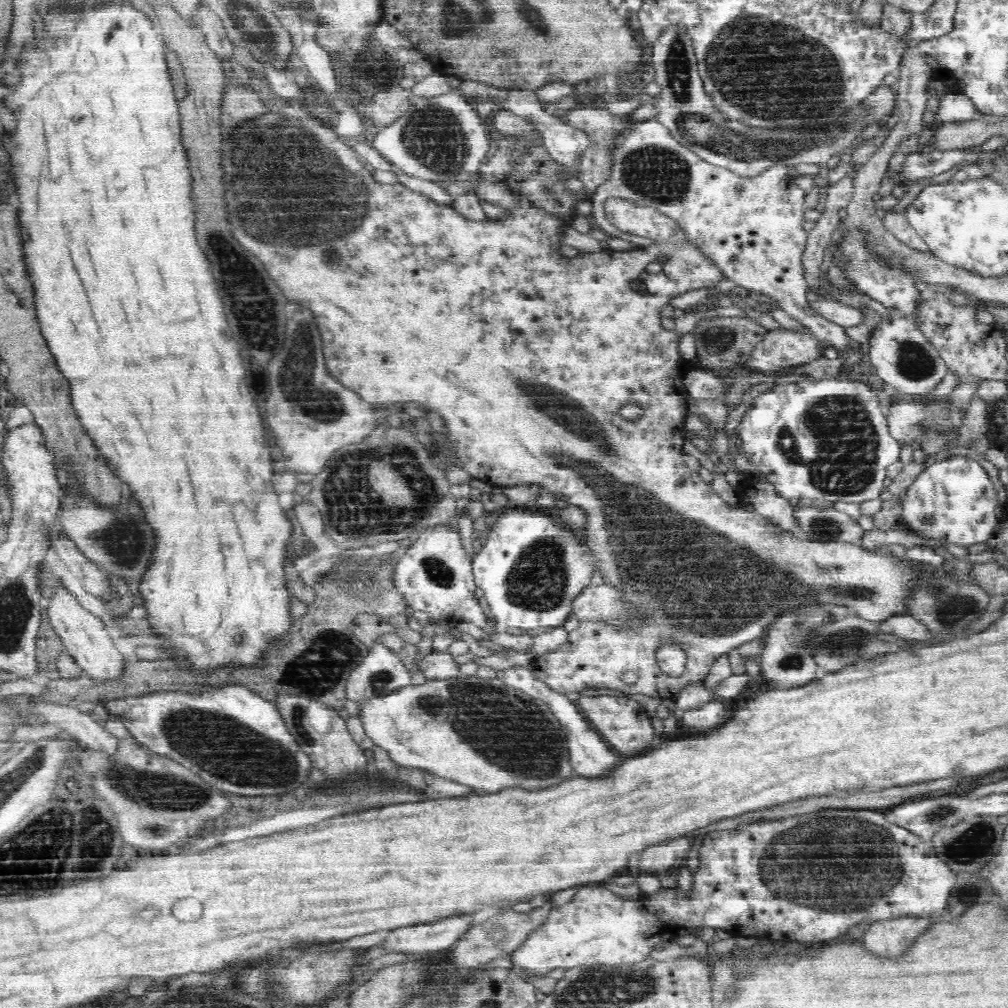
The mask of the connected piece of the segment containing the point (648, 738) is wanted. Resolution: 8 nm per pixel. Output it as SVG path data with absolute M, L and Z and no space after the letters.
M592 696L592 698L582 698L576 702L576 705L590 722L596 726L598 735L611 747L613 751L620 754L638 754L648 746L655 746L654 728L652 728L652 715L634 700L628 698L616 698L616 696Z

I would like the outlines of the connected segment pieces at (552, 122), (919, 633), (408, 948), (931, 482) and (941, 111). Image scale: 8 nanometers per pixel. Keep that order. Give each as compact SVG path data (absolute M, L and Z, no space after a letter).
M510 88L508 91L510 91L510 96L499 104L499 108L512 111L520 118L532 121L538 127L541 138L544 139L545 149L557 162L572 164L572 162L575 162L576 156L590 146L590 137L586 136L584 131L575 126L570 126L566 121L562 121L560 117L554 115L549 107L539 100L535 91L522 90L521 88Z
M906 613L891 616L879 622L879 629L886 634L894 634L898 638L914 642L928 642L935 636L923 622Z
M472 913L448 917L434 922L394 929L380 944L394 952L422 955L424 952L446 952L474 925Z
M956 455L924 469L915 479L906 496L902 498L900 529L909 530L924 538L938 542L953 542L958 546L969 547L971 544L986 542L998 525L996 516L998 492L994 483L980 479L979 464L965 457Z
M948 92L940 100L935 122L937 125L970 122L978 118L976 109L976 105L968 96Z

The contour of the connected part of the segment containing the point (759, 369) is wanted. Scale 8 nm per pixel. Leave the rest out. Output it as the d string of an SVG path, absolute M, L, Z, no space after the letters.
M784 327L768 330L742 368L764 375L787 373L812 360L820 360L823 356L819 343L806 327L802 332Z

